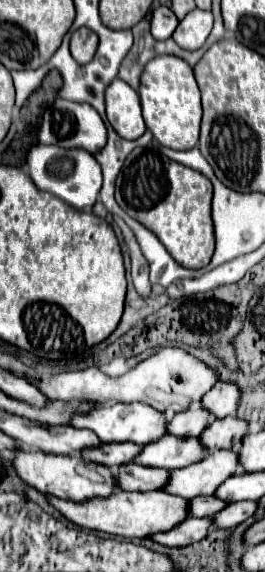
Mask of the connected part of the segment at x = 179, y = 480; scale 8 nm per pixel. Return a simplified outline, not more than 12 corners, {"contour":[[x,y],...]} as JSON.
{"contour":[[232,449],[210,451],[202,463],[170,473],[164,491],[194,499],[240,469]]}

